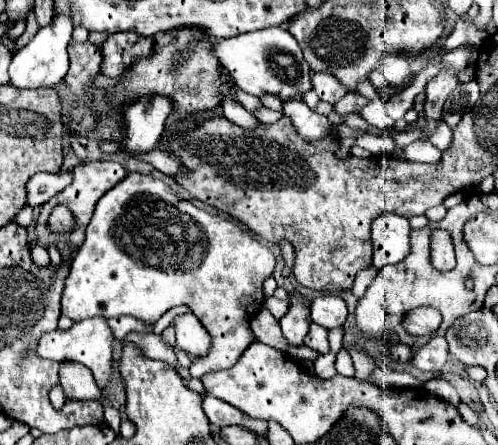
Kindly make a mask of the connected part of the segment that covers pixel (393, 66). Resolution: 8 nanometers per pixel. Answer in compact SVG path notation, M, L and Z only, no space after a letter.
M385 55L385 57L381 59L379 71L381 71L381 75L385 77L385 81L389 81L389 83L395 85L395 87L403 85L403 81L407 81L409 75L411 75L409 63L407 63L403 57L399 57L399 55L397 55L397 57Z

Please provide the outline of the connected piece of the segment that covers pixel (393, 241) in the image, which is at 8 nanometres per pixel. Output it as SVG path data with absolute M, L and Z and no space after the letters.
M383 213L381 217L377 217L371 225L371 239L375 251L373 265L377 269L383 269L389 263L403 261L411 251L409 233L409 219L391 213Z

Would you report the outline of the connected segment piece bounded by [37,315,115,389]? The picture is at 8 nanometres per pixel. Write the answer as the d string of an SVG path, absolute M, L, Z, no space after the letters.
M91 317L79 323L73 323L71 329L67 331L53 331L53 333L45 333L45 337L41 337L37 353L45 359L51 361L77 361L83 363L91 369L97 385L101 389L105 389L111 379L113 379L113 365L111 365L111 357L113 357L113 345L115 345L115 335L107 323L107 317Z

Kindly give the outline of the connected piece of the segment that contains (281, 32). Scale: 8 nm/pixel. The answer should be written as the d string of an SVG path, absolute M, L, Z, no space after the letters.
M267 27L261 31L251 31L245 35L221 39L215 45L215 53L227 73L233 77L233 83L255 97L275 95L281 101L301 99L303 93L311 91L309 65L303 59L301 47L293 35L283 27Z

